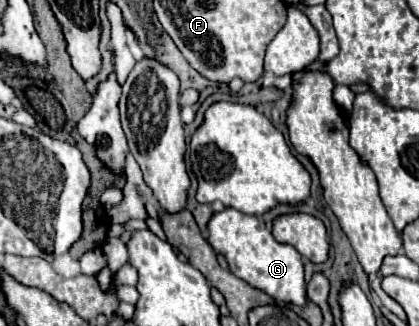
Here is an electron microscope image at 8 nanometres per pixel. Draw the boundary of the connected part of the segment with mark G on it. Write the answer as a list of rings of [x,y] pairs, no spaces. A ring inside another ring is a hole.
[[[226,207],[224,211],[214,213],[208,221],[208,243],[216,253],[224,255],[230,271],[252,287],[266,291],[276,301],[292,305],[306,303],[308,297],[304,291],[304,265],[300,253],[288,243],[278,243],[260,217]]]

